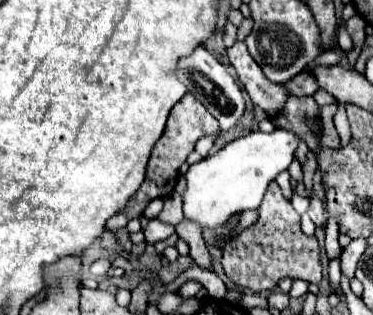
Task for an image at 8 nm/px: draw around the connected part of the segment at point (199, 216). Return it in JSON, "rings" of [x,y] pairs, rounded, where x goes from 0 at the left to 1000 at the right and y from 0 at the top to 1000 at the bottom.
{"rings":[[[737,406],[727,425],[684,413],[668,419],[582,489],[517,521],[501,546],[501,603],[491,616],[491,673],[496,692],[534,705],[544,724],[587,724],[625,679],[651,667],[694,660],[716,584],[743,565],[748,546],[769,540],[791,502],[791,476],[802,463],[802,438],[786,413]]]}

